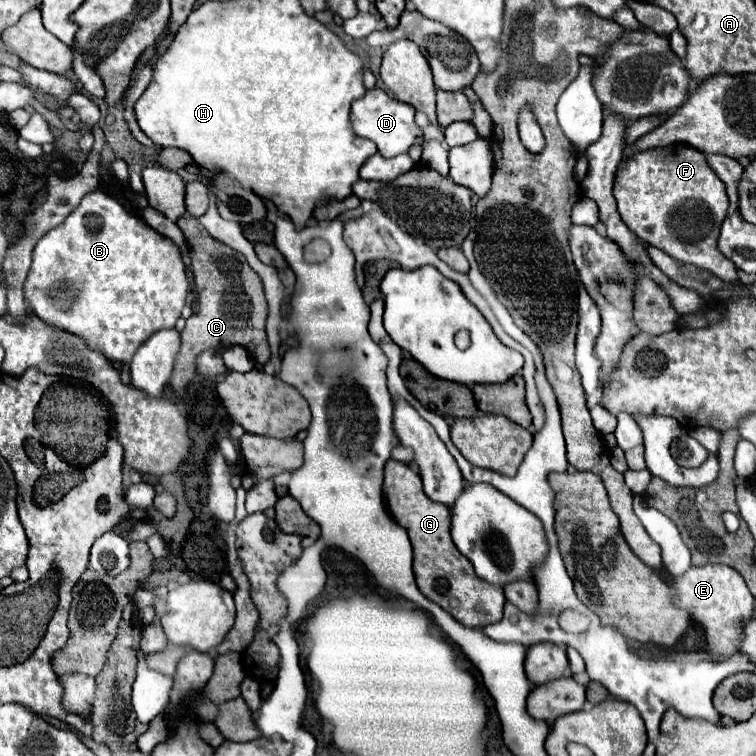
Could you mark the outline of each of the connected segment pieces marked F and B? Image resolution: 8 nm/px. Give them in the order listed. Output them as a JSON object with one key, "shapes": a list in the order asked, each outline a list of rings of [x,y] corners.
{"shapes":[[[[676,143],[632,153],[616,171],[614,197],[622,221],[640,239],[680,263],[706,269],[724,281],[738,281],[736,265],[716,247],[728,211],[726,189],[702,151],[686,143]]],[[[100,189],[84,195],[82,203],[66,217],[66,221],[36,243],[32,267],[24,283],[28,309],[42,321],[84,337],[88,347],[102,351],[110,361],[122,363],[128,363],[152,333],[174,327],[186,303],[188,289],[188,275],[178,245],[154,231],[140,217],[128,213],[118,199]]]]}

